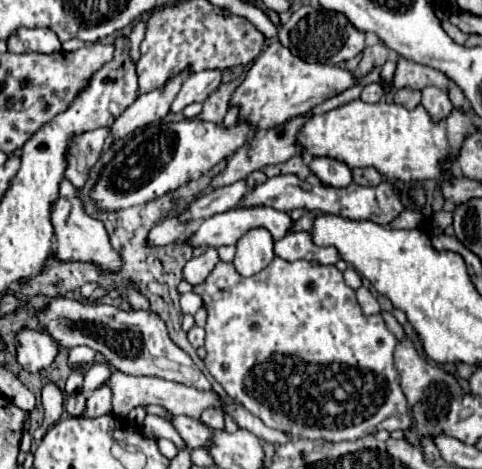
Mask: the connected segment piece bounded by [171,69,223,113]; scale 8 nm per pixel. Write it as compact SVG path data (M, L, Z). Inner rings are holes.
M205 69L205 71L193 73L183 83L179 95L171 105L171 111L181 113L183 107L187 107L189 103L203 103L209 97L209 93L213 93L221 85L221 77L223 77L221 69Z

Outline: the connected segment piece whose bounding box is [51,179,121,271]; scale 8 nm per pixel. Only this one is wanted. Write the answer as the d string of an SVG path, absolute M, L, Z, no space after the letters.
M61 179L59 183L59 197L51 207L51 225L55 227L55 237L57 237L57 255L59 259L87 259L103 267L105 271L115 271L121 267L119 255L113 251L107 231L101 221L91 219L85 213L85 207L81 199L77 197L77 191L69 179Z

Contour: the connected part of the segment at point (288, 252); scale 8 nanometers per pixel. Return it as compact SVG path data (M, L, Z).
M307 231L289 233L283 239L275 241L275 255L287 261L307 259L307 261L319 261L323 265L335 265L339 261L339 253L335 247L315 245L311 233Z

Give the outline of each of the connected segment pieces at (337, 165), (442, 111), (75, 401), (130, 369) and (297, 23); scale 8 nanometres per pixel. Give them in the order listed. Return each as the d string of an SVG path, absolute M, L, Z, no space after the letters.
M311 157L309 167L313 175L317 175L317 179L325 185L347 187L351 183L351 169L345 163L335 161L331 157Z
M425 87L423 91L423 99L421 99L421 105L429 111L429 115L433 119L443 119L451 113L453 105L447 97L447 91L439 89L439 87Z
M73 393L73 395L67 395L65 399L65 411L69 415L83 415L85 413L85 395L83 393Z
M55 297L47 303L45 309L37 311L37 321L53 339L57 339L61 347L73 349L77 345L87 345L101 353L117 371L129 375L155 375L167 381L195 387L199 391L213 391L211 383L191 361L191 357L169 339L165 321L155 311L125 311L115 305Z
M303 5L299 7L291 19L279 29L279 41L291 49L293 55L299 55L301 59L307 59L309 63L327 63L327 65L341 65L347 59L353 59L359 55L365 47L365 33L357 31L349 19L341 13L323 9L323 7L311 7Z

